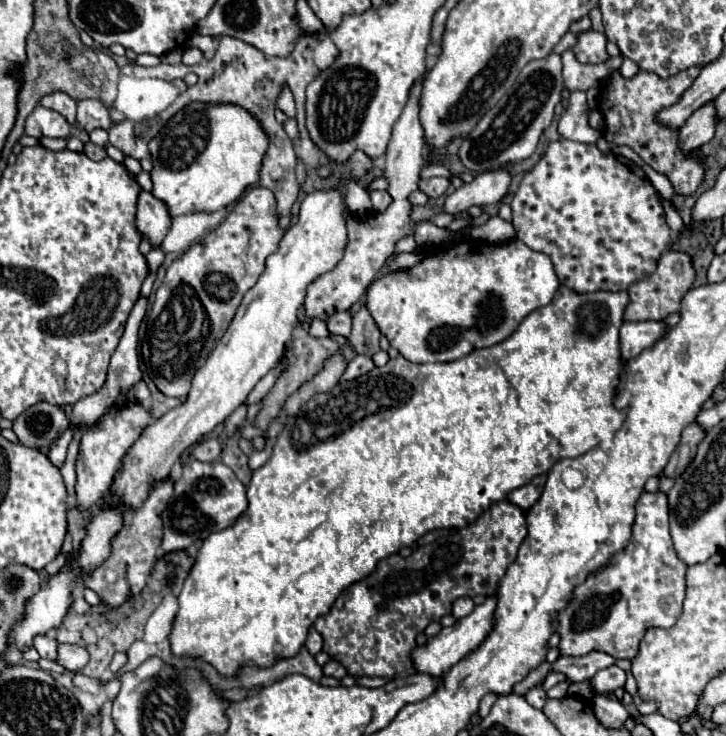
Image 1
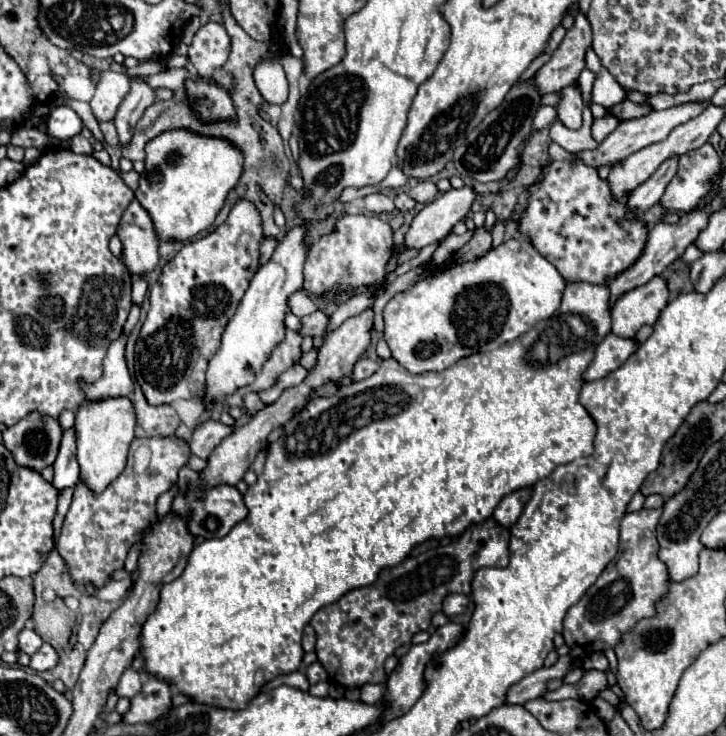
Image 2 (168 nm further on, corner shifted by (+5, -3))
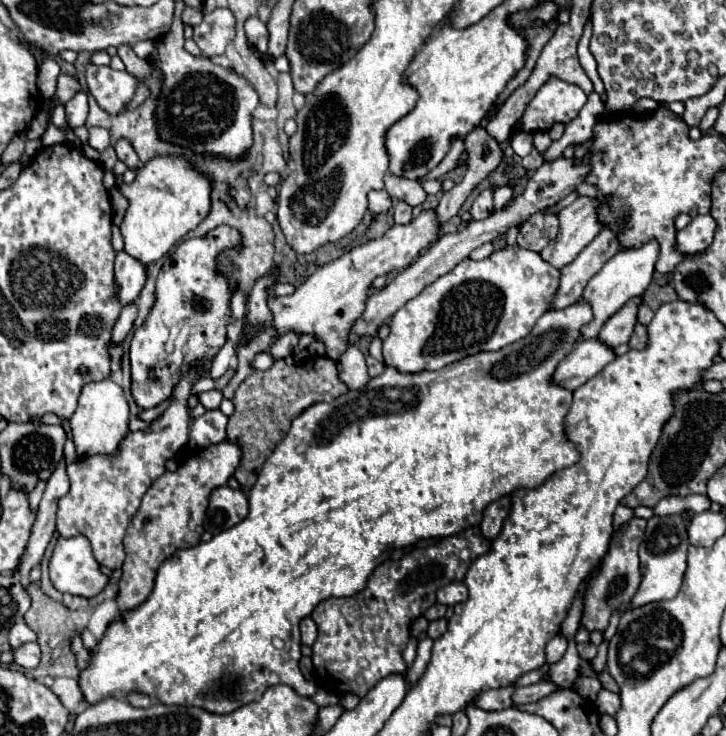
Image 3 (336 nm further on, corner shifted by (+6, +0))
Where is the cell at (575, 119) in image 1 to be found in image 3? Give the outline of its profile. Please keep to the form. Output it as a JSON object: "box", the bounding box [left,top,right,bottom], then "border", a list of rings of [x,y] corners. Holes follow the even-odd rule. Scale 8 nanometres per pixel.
{"box":[522,77,586,131],"border":[[[550,77],[528,103],[522,119],[522,131],[548,131],[554,123],[572,121],[582,105],[586,103],[586,93],[572,83],[558,77]]]}

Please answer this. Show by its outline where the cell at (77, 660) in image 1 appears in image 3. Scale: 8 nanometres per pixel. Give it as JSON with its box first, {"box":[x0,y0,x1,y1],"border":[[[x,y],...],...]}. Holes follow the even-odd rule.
{"box":[12,643,40,669],"border":[[[24,643],[16,649],[12,649],[14,663],[26,669],[34,669],[40,663],[40,647],[36,643]]]}

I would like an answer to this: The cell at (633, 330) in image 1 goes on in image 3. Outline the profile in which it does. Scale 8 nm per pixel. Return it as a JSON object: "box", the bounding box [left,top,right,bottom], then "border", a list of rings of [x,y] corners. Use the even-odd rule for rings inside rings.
{"box":[552,341,614,391],"border":[[[582,341],[558,363],[552,383],[568,391],[576,391],[582,383],[600,373],[608,363],[614,361],[614,351],[602,341]]]}

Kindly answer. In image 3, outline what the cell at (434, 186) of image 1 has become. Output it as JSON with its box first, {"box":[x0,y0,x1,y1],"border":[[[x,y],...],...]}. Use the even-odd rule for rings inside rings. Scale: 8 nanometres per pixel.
{"box":[384,175,426,205],"border":[[[386,175],[384,177],[384,189],[390,193],[390,197],[406,201],[408,205],[422,205],[426,199],[426,193],[422,189],[422,185],[418,181],[410,181],[404,177],[396,177],[396,175]]]}

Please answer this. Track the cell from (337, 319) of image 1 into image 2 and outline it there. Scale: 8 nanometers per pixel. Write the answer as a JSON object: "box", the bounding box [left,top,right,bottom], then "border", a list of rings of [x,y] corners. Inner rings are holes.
{"box":[301,310,329,338],"border":[[[317,310],[317,312],[313,312],[313,314],[305,316],[305,318],[301,318],[301,322],[303,322],[303,330],[301,330],[303,336],[309,334],[309,336],[315,338],[315,336],[325,336],[327,334],[329,316],[323,314],[321,310]]]}

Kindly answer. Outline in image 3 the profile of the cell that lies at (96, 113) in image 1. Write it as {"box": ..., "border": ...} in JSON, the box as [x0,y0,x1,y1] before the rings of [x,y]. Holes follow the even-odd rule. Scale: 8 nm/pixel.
{"box":[86,65,144,113],"border":[[[88,65],[86,81],[88,93],[98,101],[98,105],[102,109],[108,109],[108,113],[118,113],[132,101],[136,87],[144,79],[138,79],[128,71],[114,71],[110,67]]]}

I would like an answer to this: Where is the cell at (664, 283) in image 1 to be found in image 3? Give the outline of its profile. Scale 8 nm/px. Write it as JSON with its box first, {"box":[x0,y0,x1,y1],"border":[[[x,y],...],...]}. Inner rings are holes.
{"box":[600,297,640,347],"border":[[[640,297],[628,301],[628,305],[624,305],[616,315],[612,315],[602,331],[600,331],[600,341],[608,347],[618,347],[622,343],[628,341],[628,337],[632,335],[632,329],[636,325],[636,311],[638,311],[638,305],[640,305]]]}

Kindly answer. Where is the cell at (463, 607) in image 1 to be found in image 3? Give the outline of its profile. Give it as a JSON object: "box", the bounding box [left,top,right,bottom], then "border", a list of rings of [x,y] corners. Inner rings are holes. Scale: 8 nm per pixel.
{"box":[436,581,468,605],"border":[[[460,581],[448,583],[436,591],[436,597],[438,597],[438,603],[442,603],[442,605],[456,605],[456,603],[468,599],[468,587]]]}

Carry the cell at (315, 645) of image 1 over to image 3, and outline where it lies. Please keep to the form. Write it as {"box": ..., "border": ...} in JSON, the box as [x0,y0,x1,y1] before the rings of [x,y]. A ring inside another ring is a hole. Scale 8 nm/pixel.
{"box":[300,617,316,645],"border":[[[304,617],[300,621],[300,631],[302,631],[302,643],[312,645],[316,639],[316,623],[312,621],[312,617]]]}

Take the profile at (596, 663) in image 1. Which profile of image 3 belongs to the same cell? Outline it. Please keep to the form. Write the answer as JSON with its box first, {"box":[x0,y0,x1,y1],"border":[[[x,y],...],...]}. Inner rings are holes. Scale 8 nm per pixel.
{"box":[474,687,514,711],"border":[[[504,687],[504,689],[488,689],[478,693],[474,699],[474,705],[486,711],[500,711],[506,707],[512,707],[512,689],[514,687]]]}

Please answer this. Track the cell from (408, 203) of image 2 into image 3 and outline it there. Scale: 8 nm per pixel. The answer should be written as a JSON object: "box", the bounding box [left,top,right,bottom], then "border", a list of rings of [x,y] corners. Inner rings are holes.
{"box":[394,201,412,225],"border":[[[398,201],[398,203],[394,205],[394,221],[396,221],[398,225],[410,223],[410,221],[412,221],[412,207],[410,207],[408,203],[404,203],[404,201]]]}

